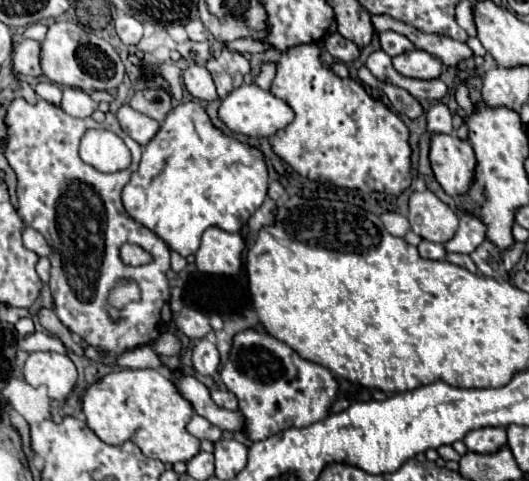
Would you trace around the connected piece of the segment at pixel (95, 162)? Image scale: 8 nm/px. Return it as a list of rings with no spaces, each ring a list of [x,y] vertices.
[[[89,129],[83,135],[79,155],[87,165],[103,173],[127,169],[132,160],[129,149],[120,137],[113,132],[98,133],[95,129]]]

